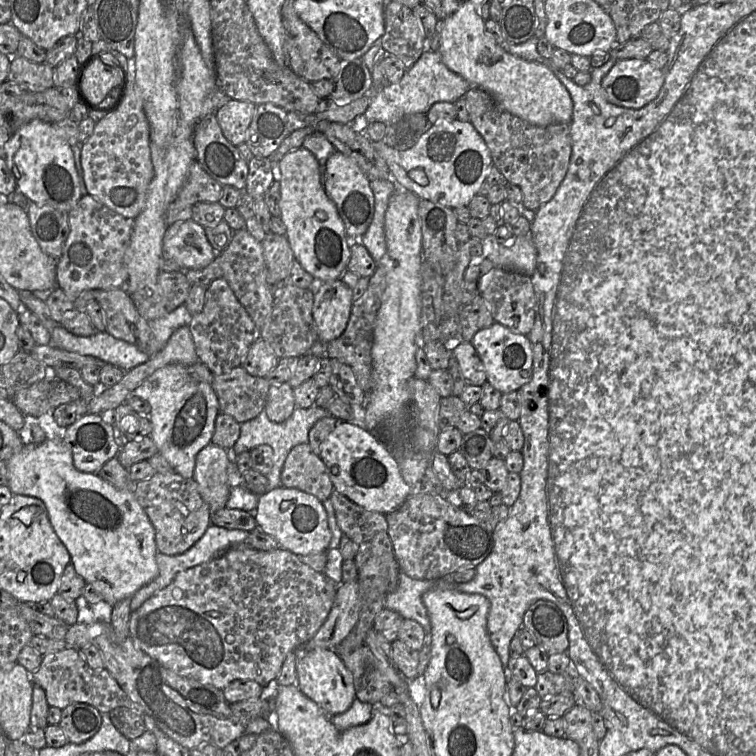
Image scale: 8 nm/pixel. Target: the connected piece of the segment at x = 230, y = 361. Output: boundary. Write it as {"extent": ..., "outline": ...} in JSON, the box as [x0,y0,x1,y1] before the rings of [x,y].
{"extent":[189,277,261,375],"outline":[[[223,277],[208,286],[203,309],[193,315],[189,328],[199,361],[213,375],[228,373],[242,366],[251,345],[261,338],[261,329],[255,325]]]}

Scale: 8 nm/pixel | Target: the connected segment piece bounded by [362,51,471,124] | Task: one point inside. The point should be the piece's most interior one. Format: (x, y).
(428, 80)

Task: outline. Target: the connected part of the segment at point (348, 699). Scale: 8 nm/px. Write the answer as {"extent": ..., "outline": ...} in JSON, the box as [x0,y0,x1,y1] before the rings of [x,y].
{"extent":[296,648,356,715],"outline":[[[315,648],[297,658],[296,685],[301,692],[330,714],[336,715],[347,711],[356,699],[353,676],[342,659],[334,652]]]}

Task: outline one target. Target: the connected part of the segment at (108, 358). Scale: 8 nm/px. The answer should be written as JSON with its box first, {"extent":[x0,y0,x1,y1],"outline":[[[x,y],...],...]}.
{"extent":[49,326,150,371],"outline":[[[56,326],[50,333],[49,346],[81,355],[90,355],[115,365],[123,371],[147,362],[150,357],[135,345],[115,338],[108,332],[96,331],[83,337],[72,334],[63,326]]]}

